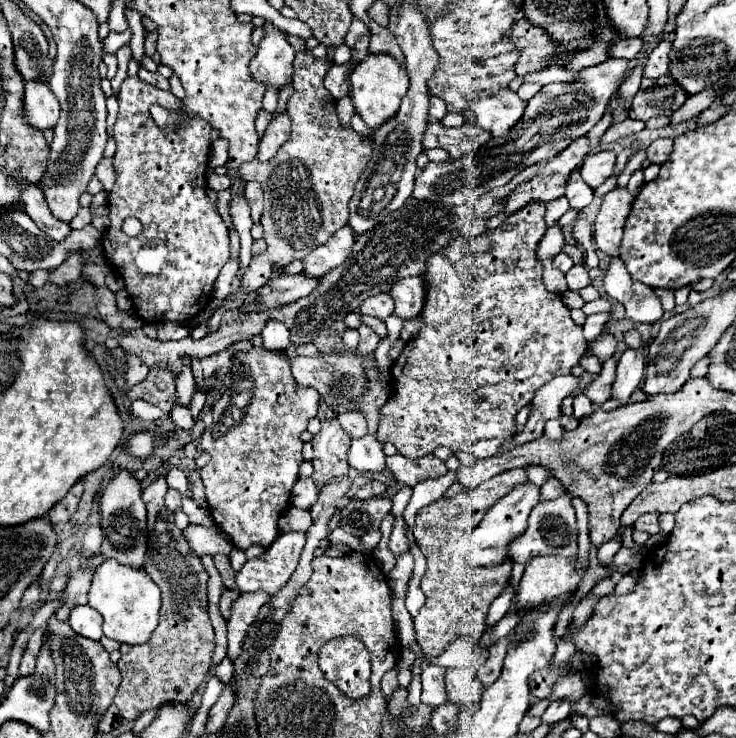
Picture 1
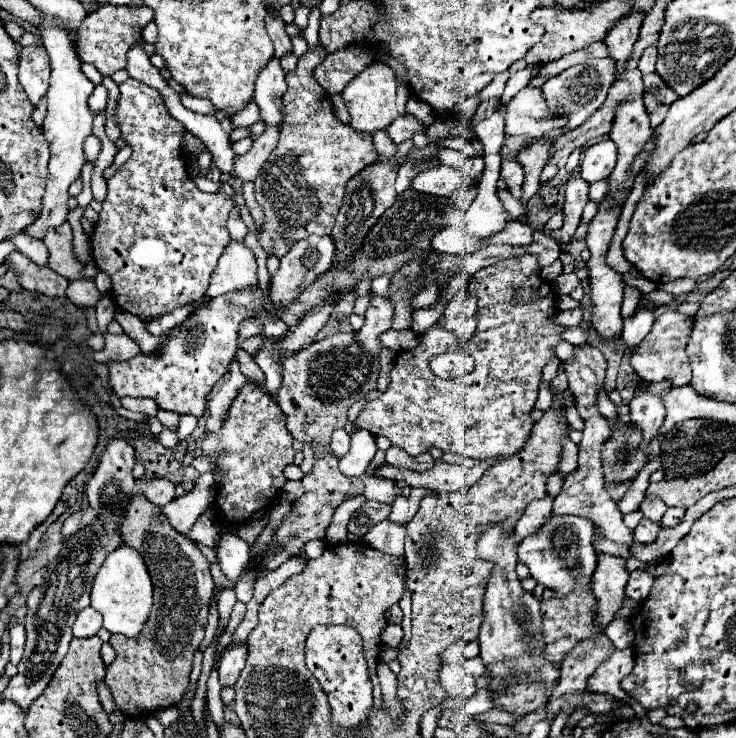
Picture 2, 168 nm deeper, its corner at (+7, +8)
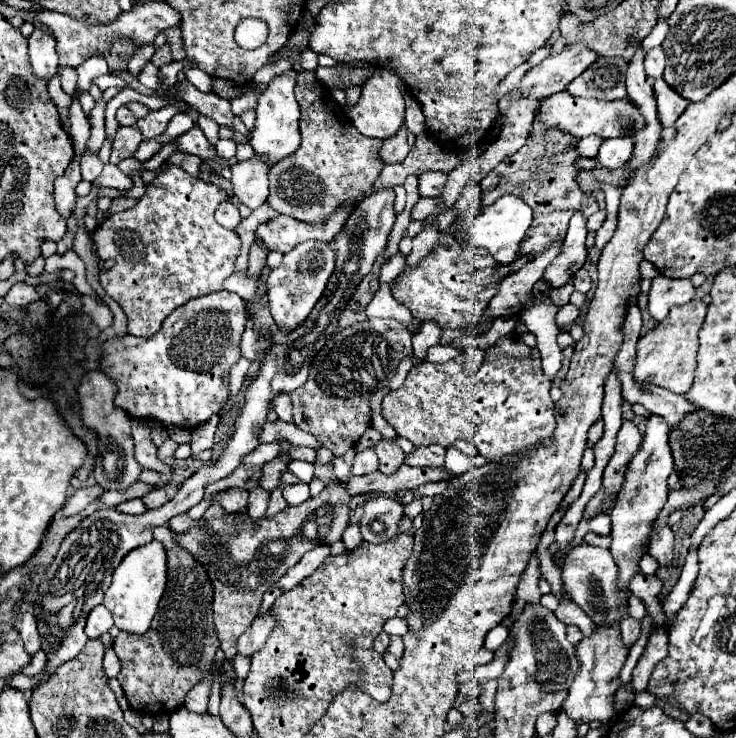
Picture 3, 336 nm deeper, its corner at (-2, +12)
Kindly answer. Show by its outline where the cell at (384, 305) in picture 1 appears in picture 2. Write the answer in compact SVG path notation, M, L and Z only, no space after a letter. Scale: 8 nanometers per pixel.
M377 294L371 296L365 324L359 332L349 336L329 336L315 340L303 352L283 360L283 382L277 392L277 402L287 416L287 430L299 442L325 446L331 442L331 432L347 424L349 408L367 392L377 388L379 378L379 334L391 328L393 304Z

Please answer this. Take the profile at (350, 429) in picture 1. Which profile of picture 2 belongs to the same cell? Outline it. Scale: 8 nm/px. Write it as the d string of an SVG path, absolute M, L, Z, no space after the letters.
M337 428L331 436L331 452L341 458L349 450L349 434L345 428Z

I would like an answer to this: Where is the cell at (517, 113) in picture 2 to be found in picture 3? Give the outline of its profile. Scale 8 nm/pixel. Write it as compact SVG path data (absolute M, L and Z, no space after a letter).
M568 92L552 94L550 98L540 100L540 116L546 126L570 132L578 138L596 134L600 138L618 138L618 136L632 136L636 128L644 128L644 116L640 116L640 110L628 100L596 100L596 98L576 98Z

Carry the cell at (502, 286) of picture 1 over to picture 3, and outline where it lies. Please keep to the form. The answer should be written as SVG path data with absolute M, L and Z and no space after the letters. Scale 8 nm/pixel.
M508 334L500 338L496 346L486 350L484 364L478 372L464 374L463 362L462 354L444 363L424 362L420 366L414 366L404 384L384 396L382 416L398 436L410 440L414 446L440 444L444 448L452 446L460 438L466 438L472 440L478 446L480 454L486 458L502 458L552 436L556 426L554 402L550 398L552 382L540 368L540 354L536 348L528 348L526 344L514 340L512 334Z

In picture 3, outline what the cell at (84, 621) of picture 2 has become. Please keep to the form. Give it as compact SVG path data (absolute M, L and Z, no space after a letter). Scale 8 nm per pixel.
M96 606L90 614L88 614L88 620L86 620L86 636L88 638L98 638L100 634L108 632L110 628L114 626L114 620L112 620L112 614L106 606Z

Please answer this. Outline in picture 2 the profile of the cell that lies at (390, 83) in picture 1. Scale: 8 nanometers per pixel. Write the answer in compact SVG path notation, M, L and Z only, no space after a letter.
M369 62L367 68L363 68L363 72L359 72L359 76L355 76L355 80L351 80L351 84L347 84L347 88L341 92L345 106L351 114L349 124L361 132L375 132L387 128L399 116L395 108L395 90L397 80L393 68L381 62Z

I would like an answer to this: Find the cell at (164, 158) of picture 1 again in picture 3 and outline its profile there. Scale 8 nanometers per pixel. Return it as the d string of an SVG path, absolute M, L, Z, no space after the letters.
M162 164L162 168L164 168L164 172L162 172L150 186L146 186L146 194L138 200L138 204L136 204L132 210L124 210L124 212L112 214L112 216L106 218L102 224L98 224L96 230L94 230L96 256L98 256L100 260L112 260L112 262L114 262L112 268L100 272L100 284L102 284L102 288L106 290L106 294L112 296L112 298L122 306L124 314L128 316L128 334L132 334L132 336L152 336L152 334L156 334L156 332L160 330L164 318L166 318L172 310L176 310L178 306L186 304L186 302L192 300L192 298L198 298L198 296L204 296L204 294L222 290L222 284L224 284L224 280L234 272L234 260L236 260L236 256L240 254L240 238L238 238L238 234L232 232L232 230L222 228L222 226L214 220L214 210L216 210L216 206L218 206L220 202L224 202L226 198L230 198L230 196L228 196L224 190L220 190L218 186L212 186L212 184L206 184L206 182L202 182L202 180L192 178L190 174L186 174L186 172L184 172L182 168L178 168L178 166L166 168L166 164Z

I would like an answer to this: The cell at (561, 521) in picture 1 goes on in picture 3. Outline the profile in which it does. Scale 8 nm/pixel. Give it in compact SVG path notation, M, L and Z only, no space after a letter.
M580 544L572 548L562 560L562 582L572 602L578 604L596 626L600 624L616 624L628 618L628 590L618 586L618 572L612 554L604 548Z

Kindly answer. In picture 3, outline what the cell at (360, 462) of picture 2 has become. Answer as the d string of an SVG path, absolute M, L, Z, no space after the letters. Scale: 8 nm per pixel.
M374 448L362 450L356 454L354 458L354 466L352 466L352 476L366 476L368 472L376 472L378 470L378 458Z

